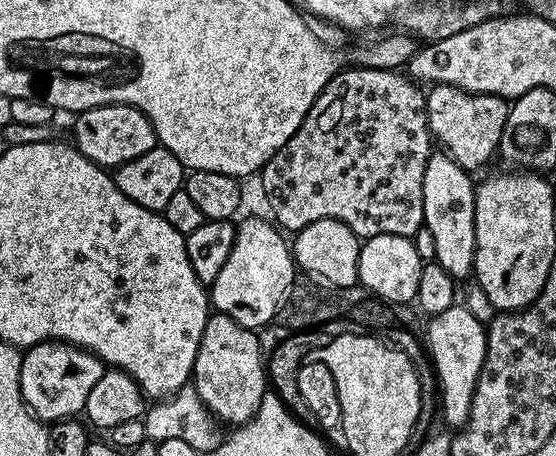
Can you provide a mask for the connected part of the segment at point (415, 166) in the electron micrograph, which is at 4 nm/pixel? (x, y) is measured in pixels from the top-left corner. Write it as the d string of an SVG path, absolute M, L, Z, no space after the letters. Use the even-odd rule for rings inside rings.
M346 66L324 86L296 134L272 154L260 173L269 215L279 229L293 234L312 222L332 218L344 222L359 238L380 234L413 238L423 227L424 170L432 154L426 92L402 74L389 68Z

